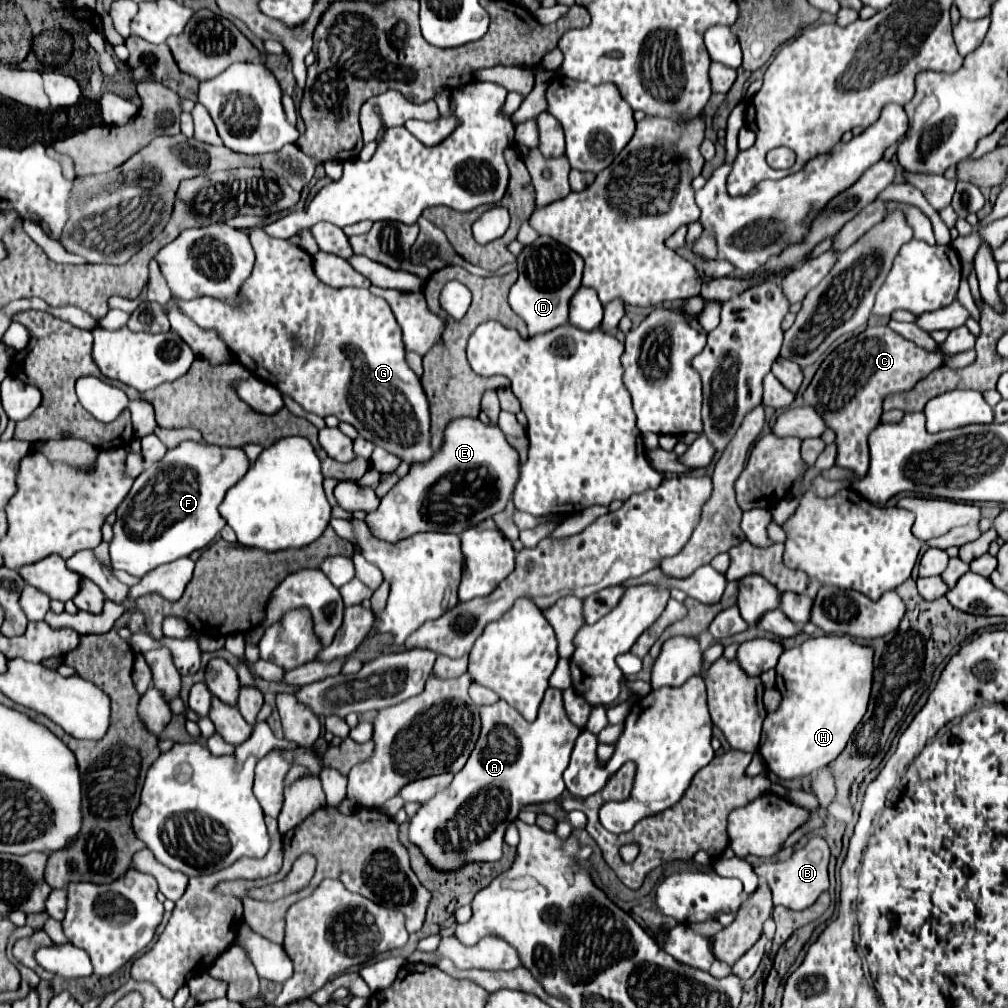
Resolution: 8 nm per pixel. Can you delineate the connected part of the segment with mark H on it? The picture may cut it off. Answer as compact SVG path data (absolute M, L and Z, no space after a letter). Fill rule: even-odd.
M848 635L810 637L780 655L776 689L782 693L782 701L774 713L766 715L758 749L772 773L780 779L808 777L844 751L868 709L874 677L872 659L874 649L854 643Z

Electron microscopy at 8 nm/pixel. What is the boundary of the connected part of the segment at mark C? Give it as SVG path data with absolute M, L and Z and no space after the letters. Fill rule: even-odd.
M866 327L856 337L838 345L818 367L814 379L802 393L804 403L814 407L824 419L826 427L836 433L836 465L852 469L856 479L864 477L868 471L868 435L880 425L882 403L888 395L912 389L920 379L924 379L934 369L942 367L944 355L954 355L960 351L974 349L976 337L968 327L952 329L948 339L940 345L940 351L924 351L912 341L892 333L886 327Z

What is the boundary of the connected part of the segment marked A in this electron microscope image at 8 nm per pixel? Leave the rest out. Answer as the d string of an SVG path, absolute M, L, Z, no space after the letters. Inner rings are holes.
M550 687L546 691L534 723L528 723L502 699L494 705L480 707L480 719L482 731L464 769L454 775L446 789L426 801L410 823L410 841L422 849L432 865L440 865L440 869L456 869L456 865L464 865L464 861L498 861L502 857L504 831L518 811L524 805L554 801L566 789L562 773L568 767L580 729L566 715L560 689ZM478 805L494 805L492 839L486 821L488 813ZM458 815L462 815L462 819L456 819Z

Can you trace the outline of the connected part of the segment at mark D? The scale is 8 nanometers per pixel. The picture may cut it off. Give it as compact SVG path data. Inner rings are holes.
M538 237L532 245L522 249L518 255L518 279L510 289L508 301L510 307L526 321L530 335L568 323L568 301L580 287L582 269L582 257L552 237Z

